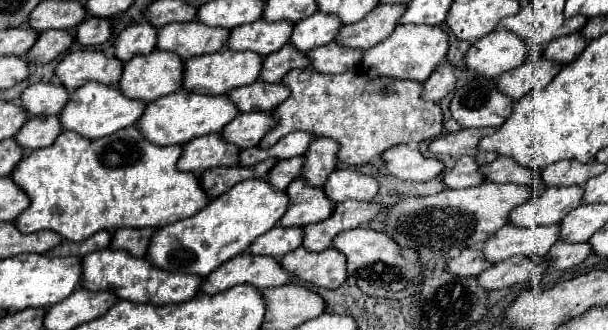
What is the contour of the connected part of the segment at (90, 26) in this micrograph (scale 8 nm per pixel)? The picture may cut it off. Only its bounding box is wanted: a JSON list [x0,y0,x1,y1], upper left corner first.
[74,17,112,47]

